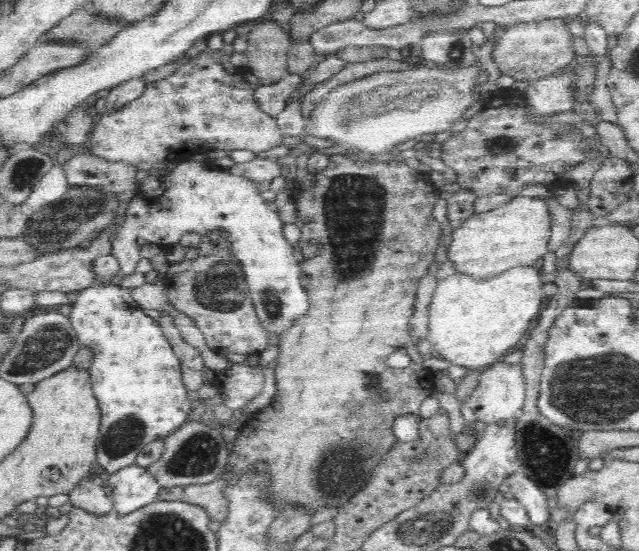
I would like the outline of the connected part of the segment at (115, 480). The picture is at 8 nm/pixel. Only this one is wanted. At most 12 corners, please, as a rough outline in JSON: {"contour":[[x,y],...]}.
{"contour":[[134,464],[104,477],[118,515],[159,500],[162,488]]}

